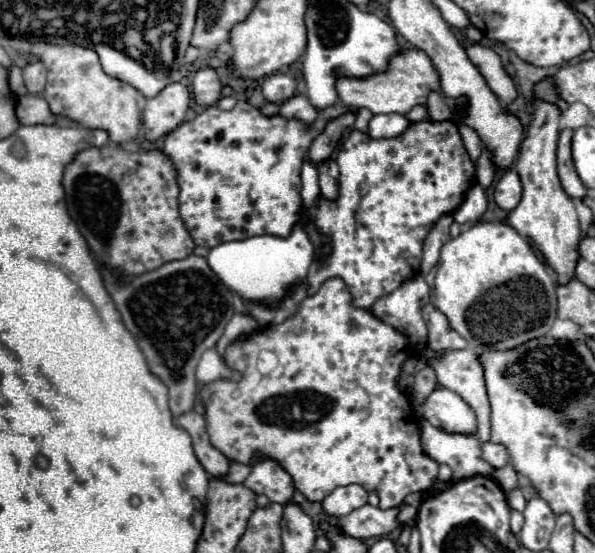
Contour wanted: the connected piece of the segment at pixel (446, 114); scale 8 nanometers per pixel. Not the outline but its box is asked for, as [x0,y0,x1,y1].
[428,92,452,122]

